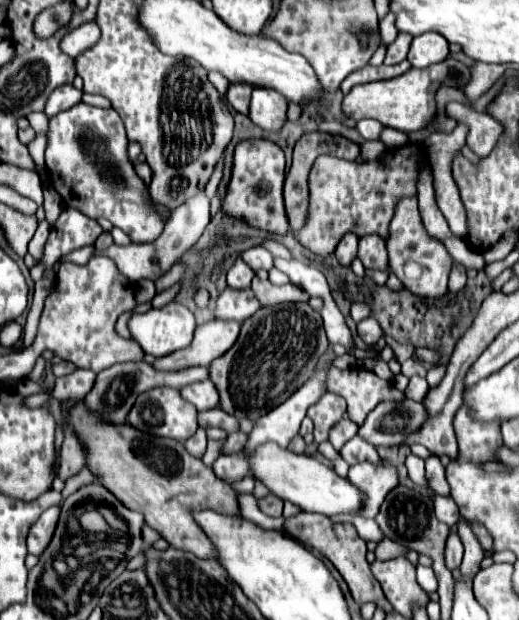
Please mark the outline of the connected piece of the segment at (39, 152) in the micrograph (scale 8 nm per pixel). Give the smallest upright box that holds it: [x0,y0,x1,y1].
[29,135,47,179]

